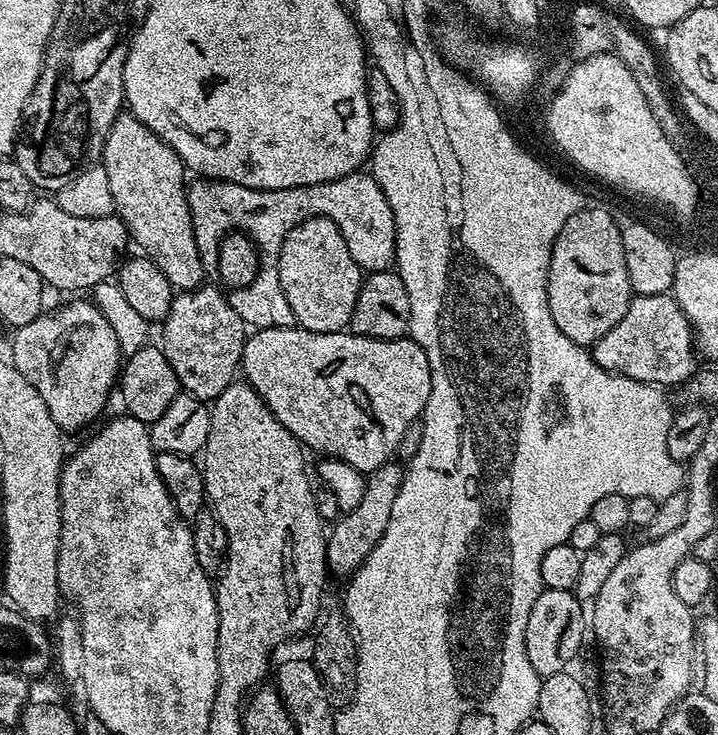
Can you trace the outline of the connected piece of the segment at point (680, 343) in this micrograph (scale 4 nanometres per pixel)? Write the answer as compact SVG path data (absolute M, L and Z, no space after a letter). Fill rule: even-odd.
M671 294L633 295L626 314L622 314L622 322L618 322L614 330L606 330L606 334L591 345L590 355L602 370L657 386L683 385L685 380L692 379L698 368L692 325Z

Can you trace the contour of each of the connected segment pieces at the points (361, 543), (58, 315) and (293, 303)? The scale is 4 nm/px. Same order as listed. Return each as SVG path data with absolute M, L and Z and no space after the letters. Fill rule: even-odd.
M389 462L378 466L378 470L367 473L366 490L354 510L343 513L331 525L328 538L328 571L333 577L351 577L366 562L366 558L378 546L382 534L386 534L386 526L390 526L390 514L394 510L394 502L398 499L398 490L402 490L402 482L406 471L403 463Z
M72 298L61 308L45 311L34 322L15 329L10 361L46 402L54 422L65 433L84 428L100 416L122 371L118 338L96 305Z
M312 216L286 234L280 247L278 278L299 327L311 332L342 332L348 328L358 302L362 269L354 262L342 230L329 216Z

